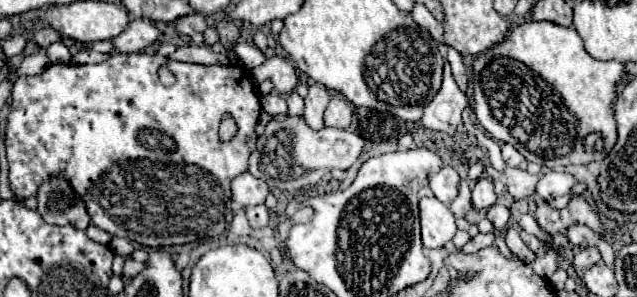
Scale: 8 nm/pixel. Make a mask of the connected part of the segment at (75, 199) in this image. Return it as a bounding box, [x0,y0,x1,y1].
[37,177,89,231]

